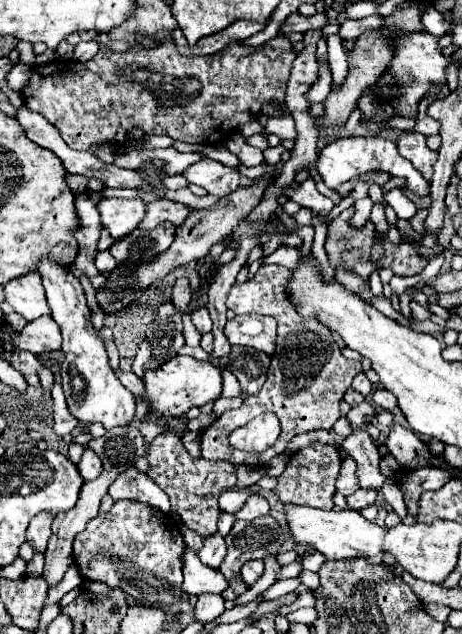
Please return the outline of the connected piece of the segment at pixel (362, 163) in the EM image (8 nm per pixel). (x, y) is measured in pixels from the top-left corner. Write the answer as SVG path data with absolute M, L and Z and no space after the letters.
M339 137L333 143L327 143L317 157L317 173L321 175L323 183L329 189L335 189L355 177L361 177L363 173L369 173L373 169L381 169L389 175L395 177L405 177L407 179L407 189L415 191L417 195L425 197L429 193L429 181L425 181L421 177L421 173L417 173L417 169L413 169L411 161L405 161L405 157L399 155L399 149L395 143L381 139L381 137Z

